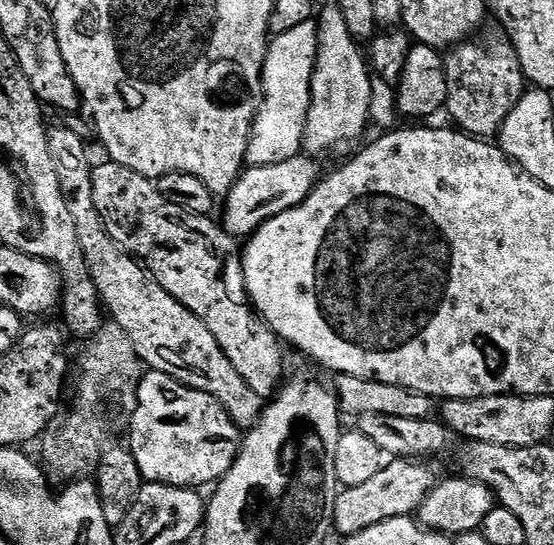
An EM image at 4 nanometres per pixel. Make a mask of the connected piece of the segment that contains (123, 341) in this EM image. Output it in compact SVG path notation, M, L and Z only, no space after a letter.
M111 319L105 320L85 345L88 346L81 351L80 358L74 361L75 368L76 365L80 368L76 377L76 402L69 407L68 413L66 409L48 424L48 430L39 442L44 452L42 465L52 483L71 483L87 478L99 466L106 448L104 440L108 437L108 416L119 405L135 406L136 392L146 372L130 336Z

